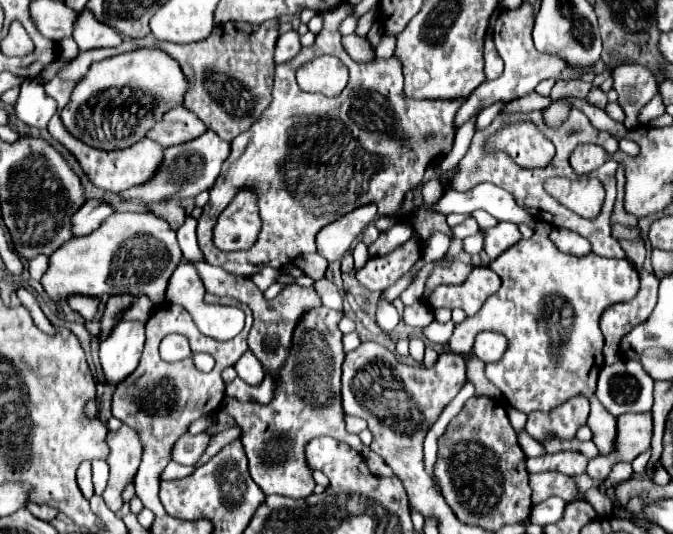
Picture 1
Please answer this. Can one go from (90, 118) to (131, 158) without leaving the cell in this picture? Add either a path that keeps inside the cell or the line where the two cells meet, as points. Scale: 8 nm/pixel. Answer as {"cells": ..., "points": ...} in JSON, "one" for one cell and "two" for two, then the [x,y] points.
{"cells":"two","points":[[59,112],[66,129],[76,139],[96,149],[106,151],[124,150],[131,148],[132,145],[135,145],[147,136]]}

